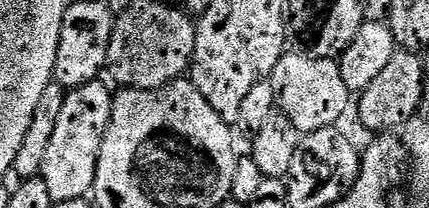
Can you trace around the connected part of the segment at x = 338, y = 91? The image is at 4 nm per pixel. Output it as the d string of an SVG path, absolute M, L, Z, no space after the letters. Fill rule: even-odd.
M286 52L281 55L279 64L275 64L271 81L277 101L276 109L285 114L302 135L336 127L345 109L348 106L350 109L351 92L347 84L343 84L340 65L332 58L312 58L306 54Z

